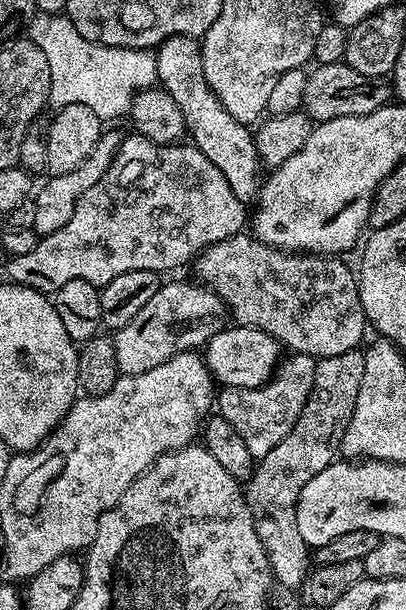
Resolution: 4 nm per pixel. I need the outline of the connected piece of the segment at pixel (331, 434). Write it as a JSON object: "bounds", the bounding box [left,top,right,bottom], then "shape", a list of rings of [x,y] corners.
{"bounds":[243,348,364,589],"shape":[[[360,348],[343,351],[343,355],[331,355],[318,360],[315,367],[315,383],[299,419],[295,419],[295,427],[272,451],[256,462],[253,477],[244,486],[243,492],[251,507],[251,515],[255,519],[255,531],[267,551],[269,566],[273,571],[274,582],[285,589],[297,589],[306,584],[311,572],[311,546],[299,535],[297,526],[297,500],[315,475],[338,460],[343,431],[347,431],[347,423],[351,423],[351,415],[355,411],[355,399],[359,399],[359,382],[363,379],[364,352]]]}

